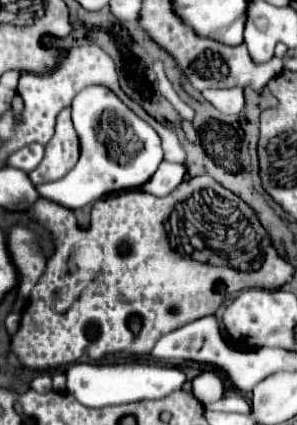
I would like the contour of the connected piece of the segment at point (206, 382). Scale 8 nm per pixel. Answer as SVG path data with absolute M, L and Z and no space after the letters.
M205 372L193 378L193 394L201 404L211 404L223 396L223 380L217 372Z

